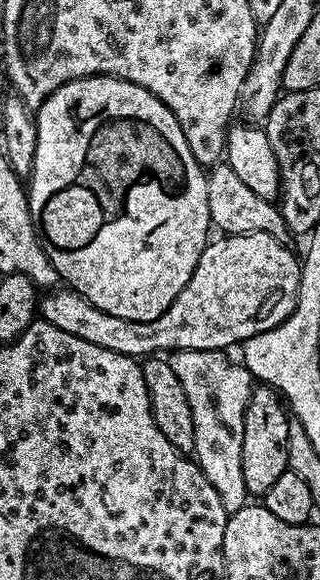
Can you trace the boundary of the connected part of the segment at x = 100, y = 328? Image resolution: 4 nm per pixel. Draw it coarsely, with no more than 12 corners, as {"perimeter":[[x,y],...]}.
{"perimeter":[[268,233],[204,247],[153,321],[67,288],[39,313],[135,358],[222,352],[296,310],[299,257]]}

